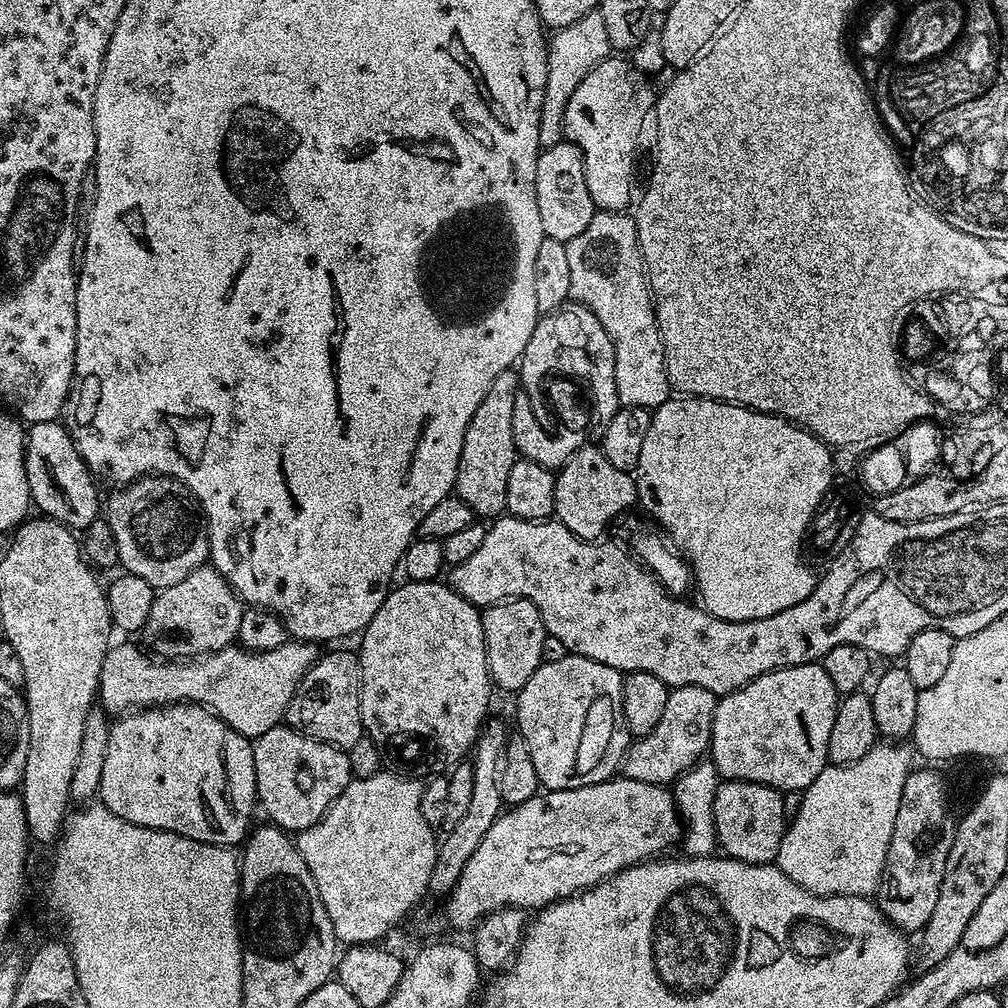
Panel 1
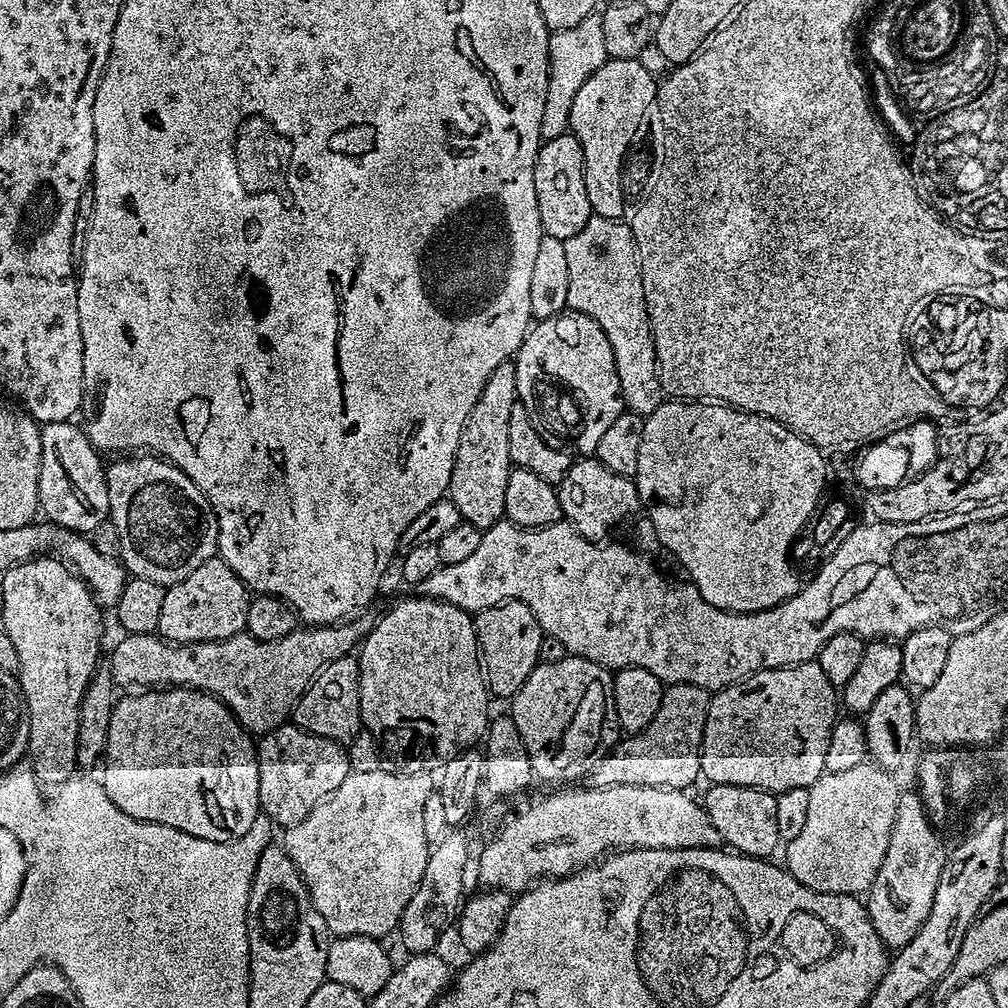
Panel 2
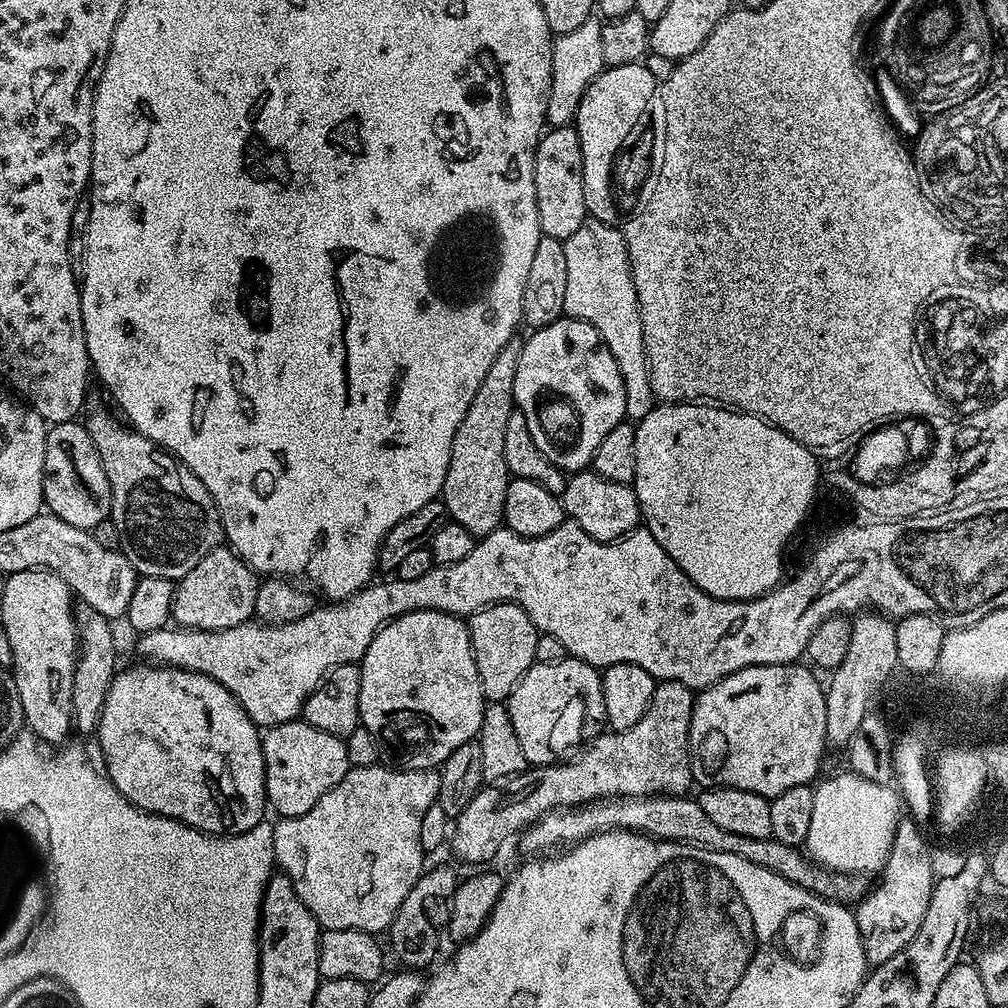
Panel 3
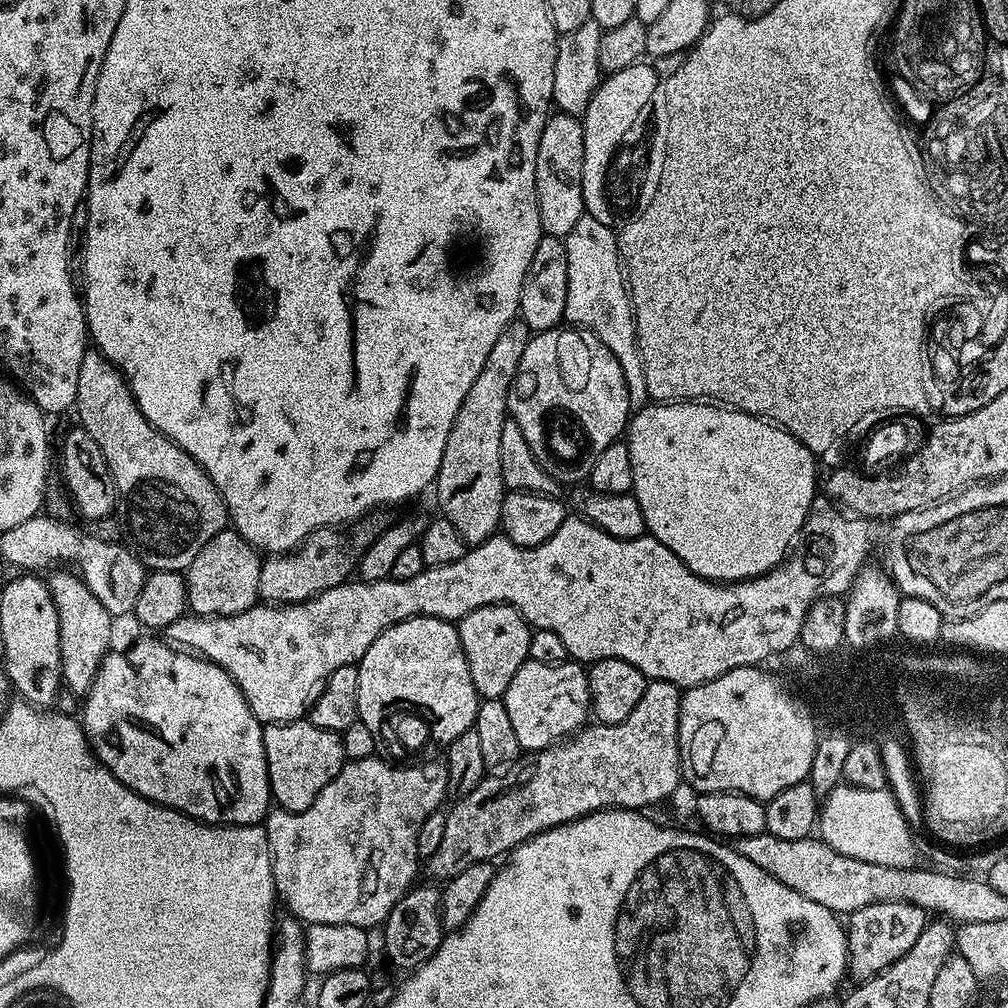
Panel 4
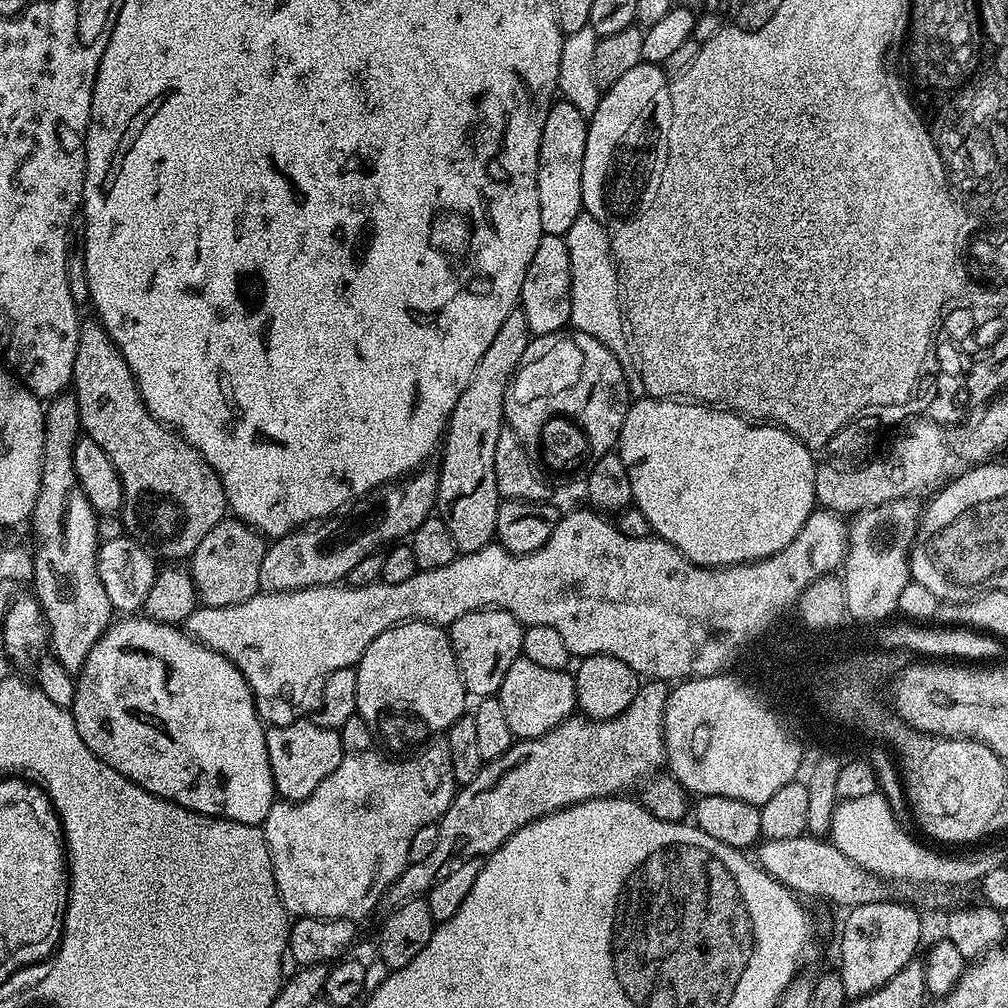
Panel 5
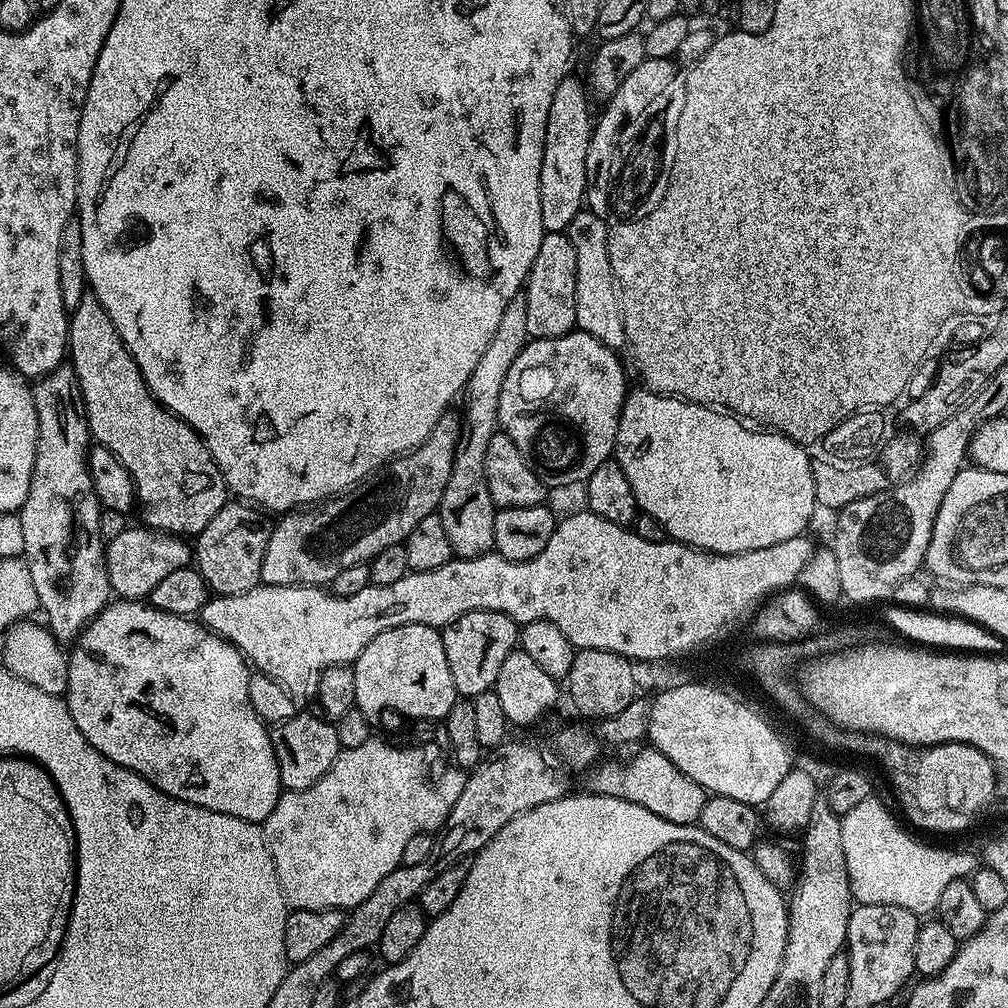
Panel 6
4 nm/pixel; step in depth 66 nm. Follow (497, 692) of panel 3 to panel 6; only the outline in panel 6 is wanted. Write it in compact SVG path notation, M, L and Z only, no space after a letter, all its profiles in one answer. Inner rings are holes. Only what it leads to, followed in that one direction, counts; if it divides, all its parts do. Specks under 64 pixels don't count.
M463 612L454 622L444 625L441 640L457 693L464 698L475 698L495 685L498 666L517 647L518 625L501 612Z

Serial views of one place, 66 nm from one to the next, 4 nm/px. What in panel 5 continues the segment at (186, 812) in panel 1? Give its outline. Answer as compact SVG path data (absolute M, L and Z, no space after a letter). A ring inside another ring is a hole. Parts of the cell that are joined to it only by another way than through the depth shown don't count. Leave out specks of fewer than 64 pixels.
M132 614L108 625L107 630L90 650L90 654L86 654L86 662L75 677L75 681L76 693L70 711L78 726L78 734L82 734L82 742L86 742L86 746L90 746L93 754L102 762L106 762L106 766L118 770L118 774L122 774L127 780L133 780L150 794L181 804L191 812L203 816L220 816L224 820L243 824L263 825L266 814L270 814L273 804L278 800L270 770L270 758L266 754L264 737L266 728L265 725L260 725L260 716L256 713L258 701L252 694L252 688L246 682L244 675L222 654L210 650L204 644L199 644L177 625L154 622L143 614Z

